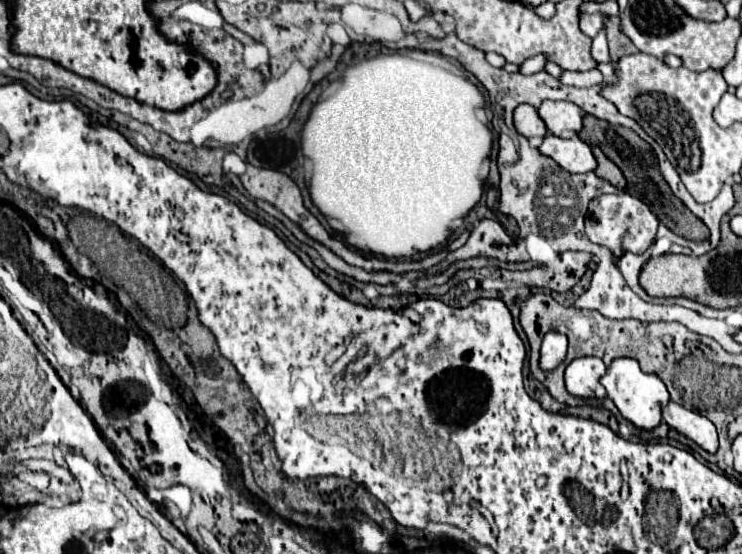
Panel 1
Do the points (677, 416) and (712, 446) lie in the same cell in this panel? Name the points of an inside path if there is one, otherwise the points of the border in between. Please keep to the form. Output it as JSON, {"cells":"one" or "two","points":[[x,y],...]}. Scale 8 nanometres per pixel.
{"cells":"one","points":[[697,431]]}

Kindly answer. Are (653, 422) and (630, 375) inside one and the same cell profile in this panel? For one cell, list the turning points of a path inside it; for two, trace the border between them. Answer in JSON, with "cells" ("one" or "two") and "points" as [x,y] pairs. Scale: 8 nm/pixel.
{"cells":"one","points":[[639,397]]}

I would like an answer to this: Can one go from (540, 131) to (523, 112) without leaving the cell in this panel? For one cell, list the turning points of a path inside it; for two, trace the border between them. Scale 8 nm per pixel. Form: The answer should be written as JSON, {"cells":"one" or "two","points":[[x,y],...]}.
{"cells":"one","points":[[529,123]]}

